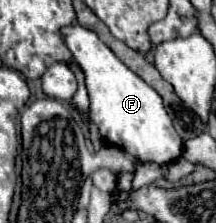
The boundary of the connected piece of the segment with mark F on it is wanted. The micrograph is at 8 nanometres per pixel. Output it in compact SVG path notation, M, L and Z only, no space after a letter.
M75 21L73 25L61 27L61 35L71 55L85 73L85 87L91 99L91 121L97 125L103 141L121 147L139 163L153 161L159 165L167 165L179 159L183 141L163 107L161 95L137 73L125 67L125 63L117 59L117 55L97 37L95 31L89 31Z

